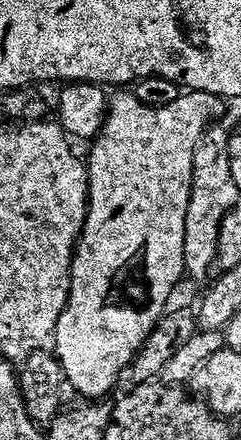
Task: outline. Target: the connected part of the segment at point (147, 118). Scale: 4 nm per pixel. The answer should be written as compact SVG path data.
M118 91L109 98L106 122L102 124L100 136L93 142L90 149L90 161L85 162L86 172L90 179L90 200L87 206L87 221L83 229L83 235L79 238L79 243L75 250L74 263L71 269L70 300L65 307L65 311L58 321L58 334L55 337L56 356L60 364L65 380L81 396L86 399L102 399L107 396L106 392L118 381L121 373L127 372L128 366L139 349L146 344L146 337L154 330L154 325L158 318L166 312L171 304L170 296L174 293L174 284L181 277L184 277L184 221L188 211L188 201L190 199L190 184L192 183L192 173L194 171L194 151L192 141L188 133L192 131L192 113L169 113L166 108L153 109L150 105L140 103L140 99L134 97L133 92Z

